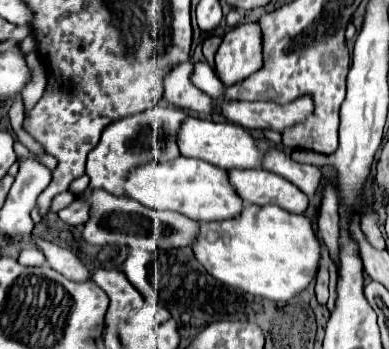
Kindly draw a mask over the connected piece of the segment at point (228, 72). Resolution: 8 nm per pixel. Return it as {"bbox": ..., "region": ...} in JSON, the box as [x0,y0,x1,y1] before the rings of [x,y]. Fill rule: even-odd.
{"bbox":[215,22,261,86],"region":[[[257,22],[239,24],[223,36],[215,52],[215,74],[225,86],[245,80],[261,66],[261,32]]]}

